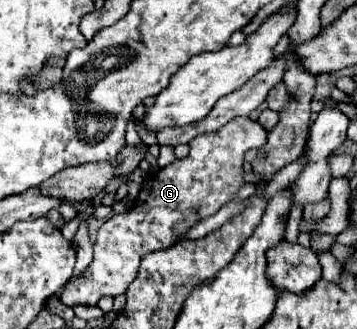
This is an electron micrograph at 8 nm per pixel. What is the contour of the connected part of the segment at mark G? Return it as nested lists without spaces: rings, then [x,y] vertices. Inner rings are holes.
[[[236,116],[220,130],[190,140],[190,154],[184,160],[174,160],[158,174],[144,180],[144,190],[132,210],[116,214],[104,222],[94,242],[92,264],[80,278],[66,284],[60,300],[66,306],[96,306],[102,296],[124,294],[128,284],[136,278],[144,254],[174,246],[184,238],[190,224],[216,214],[228,200],[232,200],[232,196],[244,186],[244,152],[264,146],[266,136],[268,132],[256,120],[250,120],[250,116]]]

